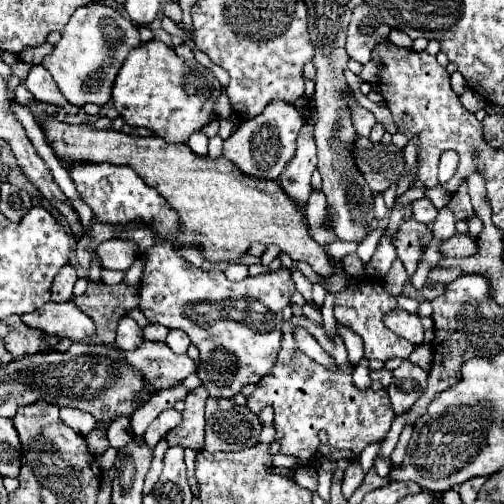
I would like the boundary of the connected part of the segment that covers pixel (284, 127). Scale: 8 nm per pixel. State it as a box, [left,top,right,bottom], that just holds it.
[224,100,302,180]

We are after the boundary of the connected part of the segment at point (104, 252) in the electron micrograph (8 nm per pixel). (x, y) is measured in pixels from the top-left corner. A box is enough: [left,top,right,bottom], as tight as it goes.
[96,238,140,272]

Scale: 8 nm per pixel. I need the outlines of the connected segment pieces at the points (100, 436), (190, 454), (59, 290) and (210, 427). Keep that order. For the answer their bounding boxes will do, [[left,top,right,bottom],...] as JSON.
[[86,430,108,454],[184,449,200,497],[50,263,78,302],[206,398,262,450]]

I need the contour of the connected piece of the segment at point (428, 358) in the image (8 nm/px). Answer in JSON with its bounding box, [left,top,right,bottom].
[410,344,432,372]

